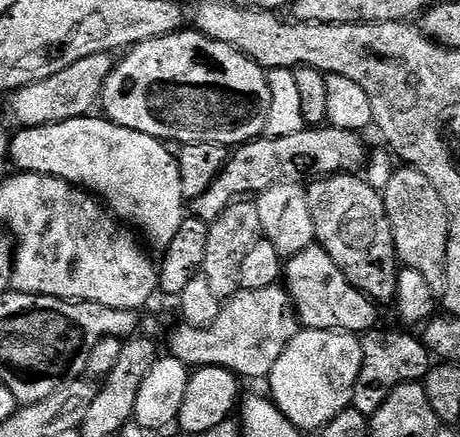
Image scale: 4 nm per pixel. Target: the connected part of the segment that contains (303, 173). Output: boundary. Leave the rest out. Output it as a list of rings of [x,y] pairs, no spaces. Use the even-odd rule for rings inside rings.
[[[324,124],[314,128],[304,128],[301,132],[293,132],[293,136],[281,136],[273,138],[270,136],[260,136],[251,142],[244,142],[230,155],[227,167],[220,172],[217,180],[201,192],[193,200],[194,217],[208,224],[215,222],[233,203],[246,199],[248,196],[258,196],[264,194],[269,188],[273,188],[282,182],[302,183],[304,180],[314,180],[336,172],[353,174],[362,171],[362,166],[367,162],[367,146],[363,143],[364,135],[354,130],[342,130],[330,124]]]

